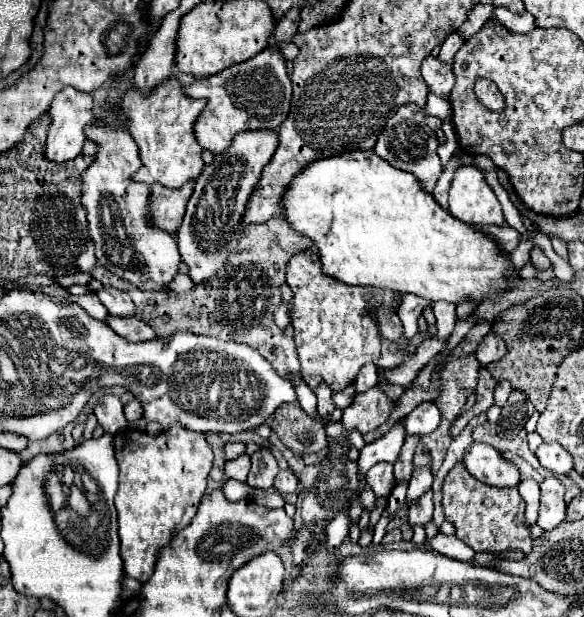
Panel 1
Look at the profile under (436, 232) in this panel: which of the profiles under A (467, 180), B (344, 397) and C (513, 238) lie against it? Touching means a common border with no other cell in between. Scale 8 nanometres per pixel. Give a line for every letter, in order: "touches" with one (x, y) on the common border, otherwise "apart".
A: touches (461, 219)
B: apart
C: touches (494, 239)

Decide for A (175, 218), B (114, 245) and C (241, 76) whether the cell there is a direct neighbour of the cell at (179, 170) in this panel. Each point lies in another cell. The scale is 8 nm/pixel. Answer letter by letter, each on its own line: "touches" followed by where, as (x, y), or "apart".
A: touches (171, 187)
B: touches (140, 160)
C: touches (198, 116)

